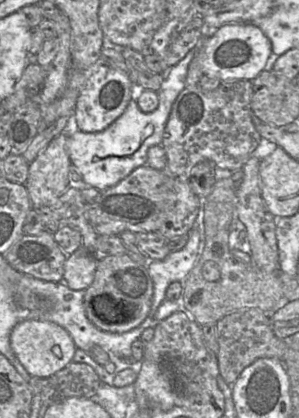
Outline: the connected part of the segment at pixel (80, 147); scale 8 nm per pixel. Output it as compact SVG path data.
M203 23L202 34L194 48L175 66L162 74L164 80L157 92L159 104L156 110L150 113L140 110L137 104L138 89L136 89L137 92L133 92L125 111L108 128L94 133L76 130L68 136L67 149L73 171L84 183L103 192L116 185L136 168L146 164L149 148L161 145L172 106L179 94L186 88L185 82L190 62L198 50L203 47L206 39L214 32L205 27Z

